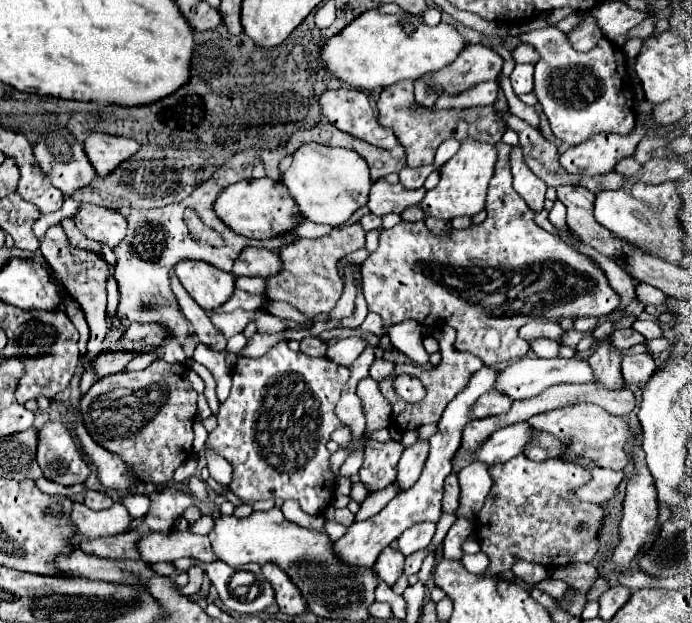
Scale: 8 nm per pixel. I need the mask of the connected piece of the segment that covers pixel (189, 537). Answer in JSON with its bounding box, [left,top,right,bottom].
[138,530,218,562]

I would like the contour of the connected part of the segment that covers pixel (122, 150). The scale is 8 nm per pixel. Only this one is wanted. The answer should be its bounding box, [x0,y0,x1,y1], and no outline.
[84,134,140,178]

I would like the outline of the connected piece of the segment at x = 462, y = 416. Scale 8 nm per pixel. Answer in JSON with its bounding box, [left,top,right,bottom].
[336,366,496,568]

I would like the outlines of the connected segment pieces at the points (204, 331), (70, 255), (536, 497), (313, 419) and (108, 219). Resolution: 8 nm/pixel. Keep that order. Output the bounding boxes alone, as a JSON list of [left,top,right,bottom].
[[170,270,226,352],[40,224,110,366],[474,456,608,576],[208,342,350,514],[74,204,128,248]]

